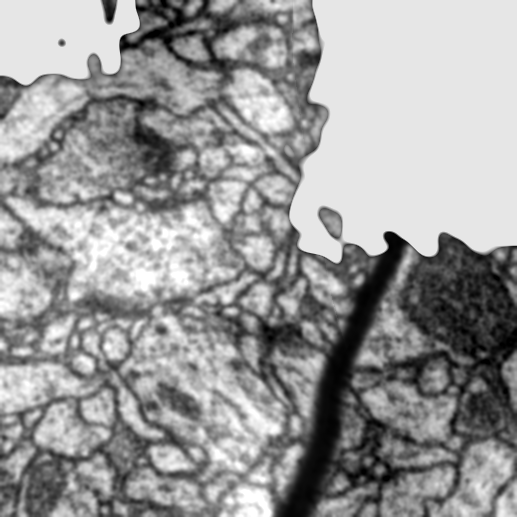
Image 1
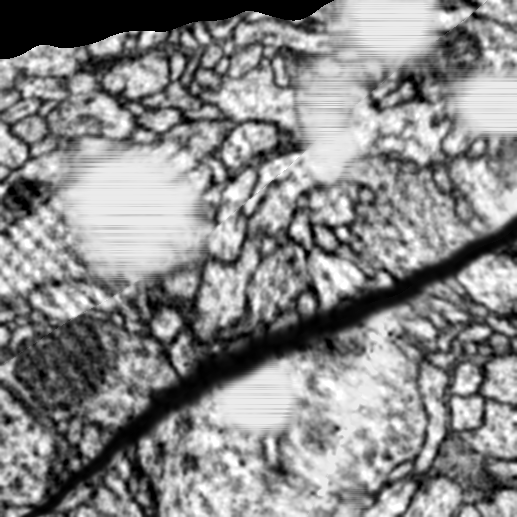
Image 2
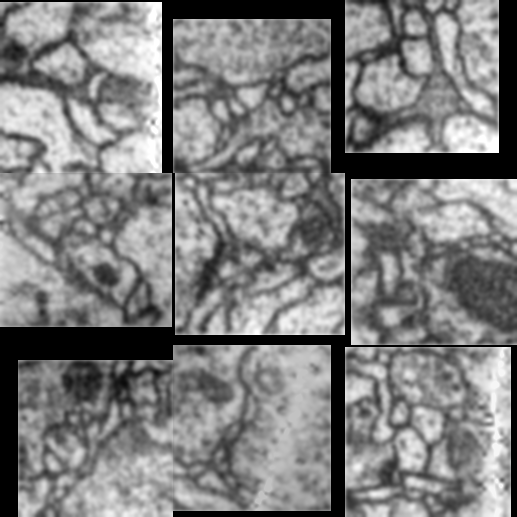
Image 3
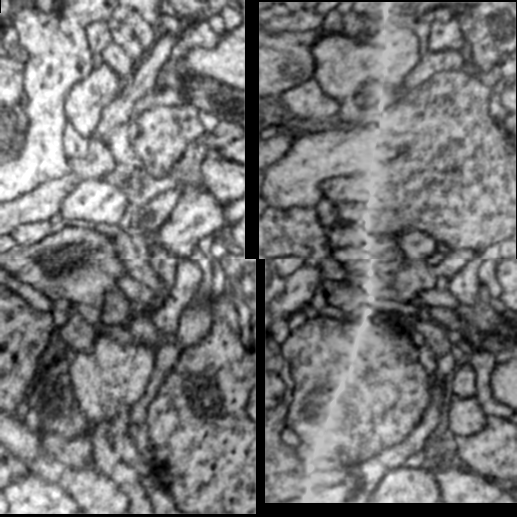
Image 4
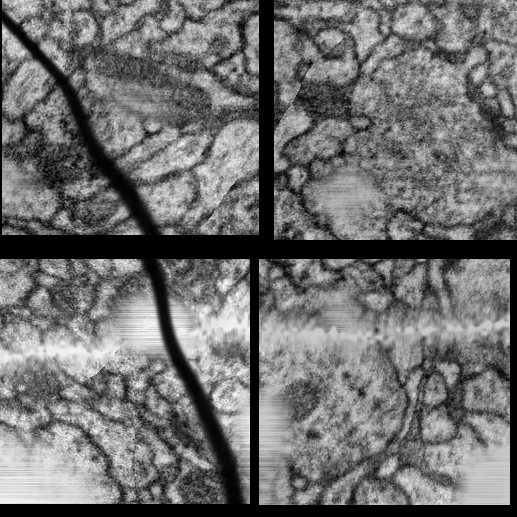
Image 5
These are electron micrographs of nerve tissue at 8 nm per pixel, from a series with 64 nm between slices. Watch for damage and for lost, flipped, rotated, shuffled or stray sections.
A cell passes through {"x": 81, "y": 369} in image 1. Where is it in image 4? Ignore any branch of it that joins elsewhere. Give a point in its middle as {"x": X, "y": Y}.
{"x": 464, "y": 384}

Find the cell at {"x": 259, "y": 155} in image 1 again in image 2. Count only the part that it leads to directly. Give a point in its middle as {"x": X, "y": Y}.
{"x": 302, "y": 229}

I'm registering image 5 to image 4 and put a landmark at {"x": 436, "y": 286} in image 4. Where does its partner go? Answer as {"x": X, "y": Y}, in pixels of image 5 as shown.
{"x": 387, "y": 290}

